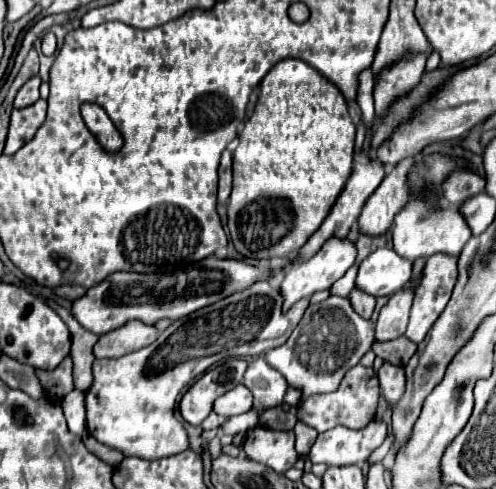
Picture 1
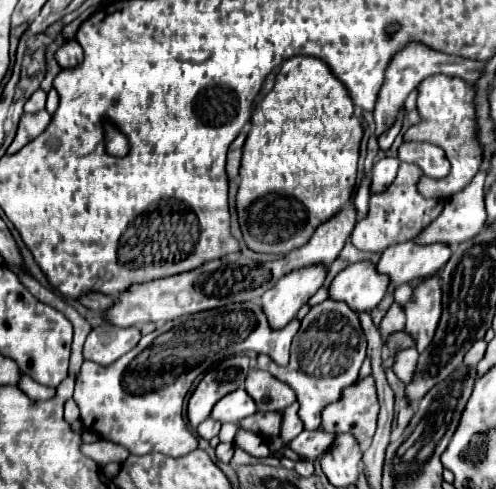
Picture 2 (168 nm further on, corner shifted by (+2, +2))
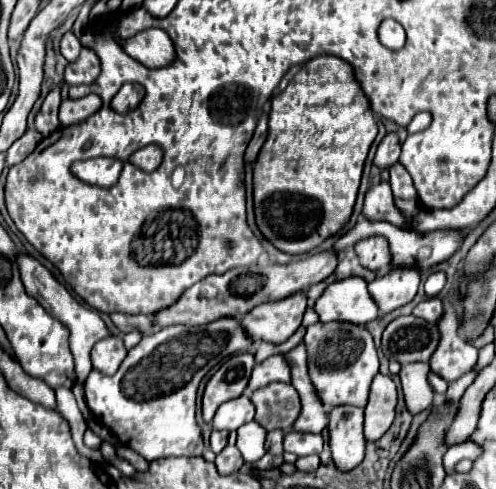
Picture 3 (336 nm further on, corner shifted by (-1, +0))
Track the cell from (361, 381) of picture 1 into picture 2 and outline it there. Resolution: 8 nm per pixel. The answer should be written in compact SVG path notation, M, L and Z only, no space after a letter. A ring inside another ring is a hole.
M369 375L343 389L339 401L323 407L321 427L333 433L351 433L361 445L361 451L367 451L377 427L377 415L375 379Z

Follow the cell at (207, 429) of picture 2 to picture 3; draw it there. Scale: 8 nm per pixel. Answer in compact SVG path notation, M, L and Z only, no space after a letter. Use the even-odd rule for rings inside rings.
M212 431L212 437L210 437L212 451L218 455L226 445L228 445L228 431Z

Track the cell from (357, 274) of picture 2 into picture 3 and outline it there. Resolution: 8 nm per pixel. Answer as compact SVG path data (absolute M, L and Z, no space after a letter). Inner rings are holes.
M348 277L328 285L318 297L314 311L318 313L320 323L346 321L366 325L378 317L378 307L362 277Z

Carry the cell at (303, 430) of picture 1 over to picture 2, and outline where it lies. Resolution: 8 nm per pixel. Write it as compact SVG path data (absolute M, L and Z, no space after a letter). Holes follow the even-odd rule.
M323 301L313 305L303 317L301 327L293 341L291 361L287 365L275 365L268 355L261 354L257 359L257 368L269 371L279 381L291 385L299 403L299 419L305 429L319 429L321 409L341 397L341 389L353 385L359 377L361 363L365 359L365 335L359 323L359 315L343 305L343 301Z

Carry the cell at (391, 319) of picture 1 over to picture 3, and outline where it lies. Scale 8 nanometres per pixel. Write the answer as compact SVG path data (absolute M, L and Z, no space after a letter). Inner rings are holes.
M338 405L330 411L330 447L332 459L340 471L358 467L364 459L364 409L352 405Z

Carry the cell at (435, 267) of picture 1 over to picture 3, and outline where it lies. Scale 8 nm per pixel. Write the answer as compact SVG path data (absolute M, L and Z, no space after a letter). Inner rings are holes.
M444 303L444 317L438 321L442 337L438 349L430 359L430 367L446 381L456 381L460 375L470 371L478 359L478 349L466 343L458 335L458 329L452 329L454 321L456 319L452 305Z

